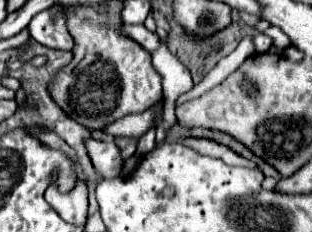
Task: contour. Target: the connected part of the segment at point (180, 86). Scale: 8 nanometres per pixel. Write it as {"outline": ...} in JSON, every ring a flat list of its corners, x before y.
{"outline":[[162,44,156,52,152,52,152,64,154,68,162,74,162,84,164,84,164,116,162,124,156,128,156,140,162,144,168,136,168,130,176,124,174,120,174,102,178,96,190,92,194,88,194,82,190,78,190,72,184,68,184,64,170,54,170,50]]}

